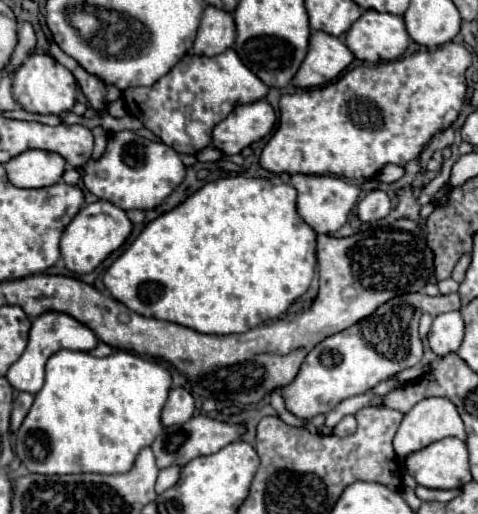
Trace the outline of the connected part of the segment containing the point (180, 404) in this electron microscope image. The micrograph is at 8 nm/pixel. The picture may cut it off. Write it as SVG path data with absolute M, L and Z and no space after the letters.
M174 388L170 390L168 402L162 410L162 424L172 426L178 422L186 422L186 418L192 418L194 414L194 398L186 388Z

